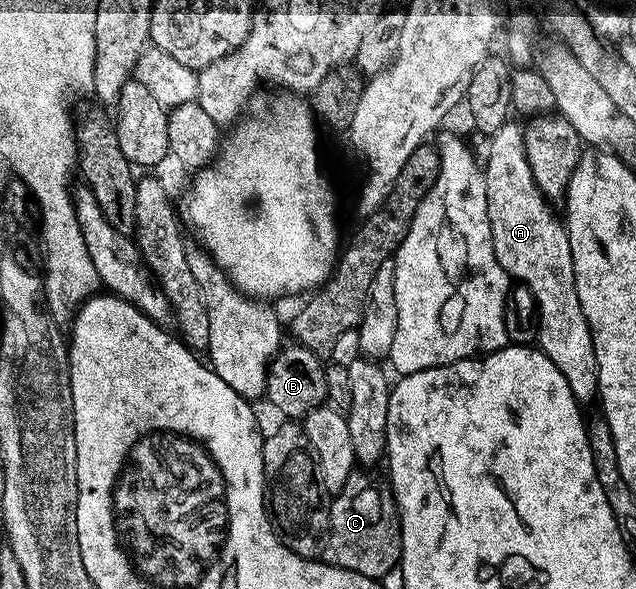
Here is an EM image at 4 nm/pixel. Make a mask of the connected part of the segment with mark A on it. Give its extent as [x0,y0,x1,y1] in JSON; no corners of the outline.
[484,123,598,402]

